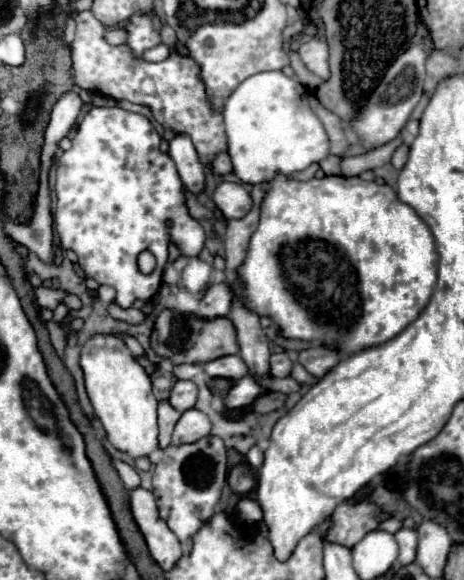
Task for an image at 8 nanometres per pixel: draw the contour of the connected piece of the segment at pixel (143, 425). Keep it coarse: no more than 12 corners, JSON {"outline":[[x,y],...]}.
{"outline":[[115,334],[79,360],[107,440],[131,458],[157,450],[157,400]]}

